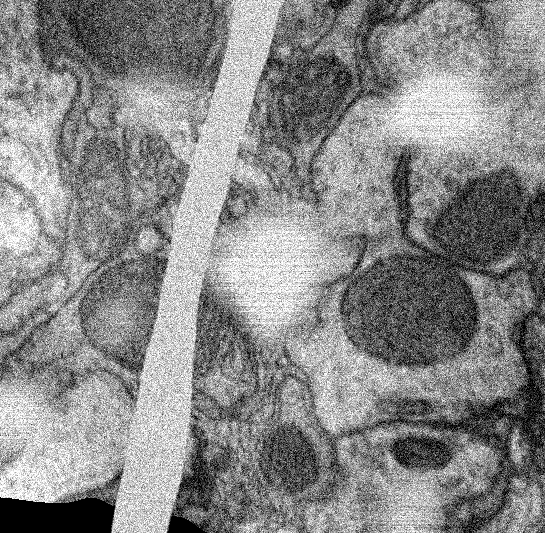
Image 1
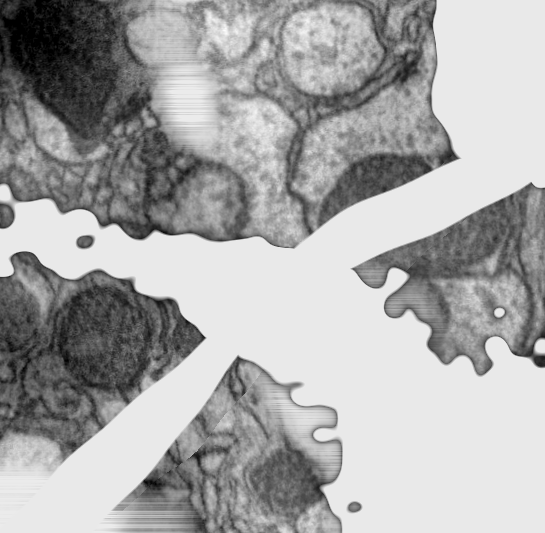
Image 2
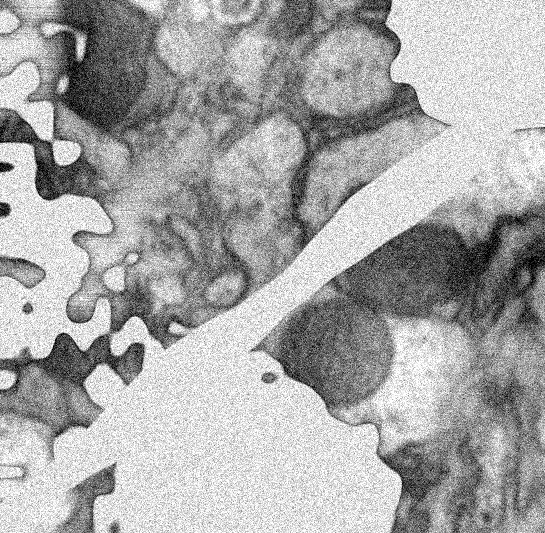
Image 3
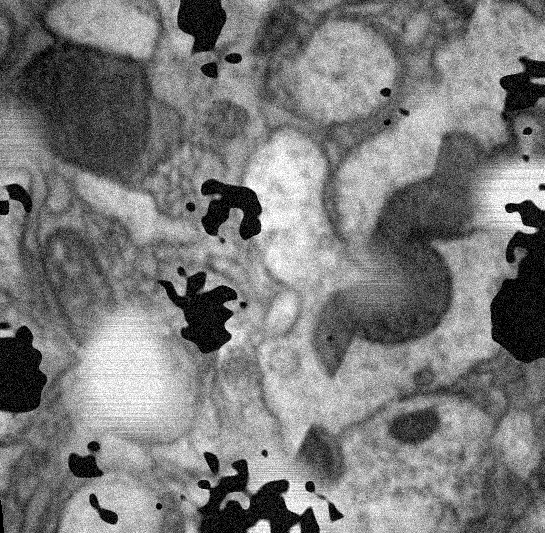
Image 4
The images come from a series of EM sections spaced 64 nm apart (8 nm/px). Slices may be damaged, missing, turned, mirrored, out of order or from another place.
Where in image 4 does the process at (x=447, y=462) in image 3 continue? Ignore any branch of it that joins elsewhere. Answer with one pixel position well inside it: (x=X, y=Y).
(x=515, y=444)

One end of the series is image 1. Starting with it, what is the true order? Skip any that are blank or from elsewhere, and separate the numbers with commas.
1, 4, 3, 2

